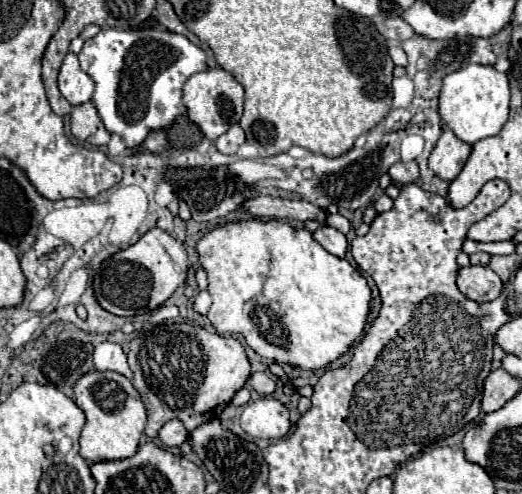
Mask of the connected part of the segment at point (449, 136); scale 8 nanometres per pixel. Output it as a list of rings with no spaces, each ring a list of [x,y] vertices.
[[[443,128],[443,134],[429,154],[429,168],[437,178],[451,182],[461,172],[463,164],[469,158],[469,152],[469,144],[461,144],[461,140],[457,140],[453,132],[449,132],[449,128]]]

